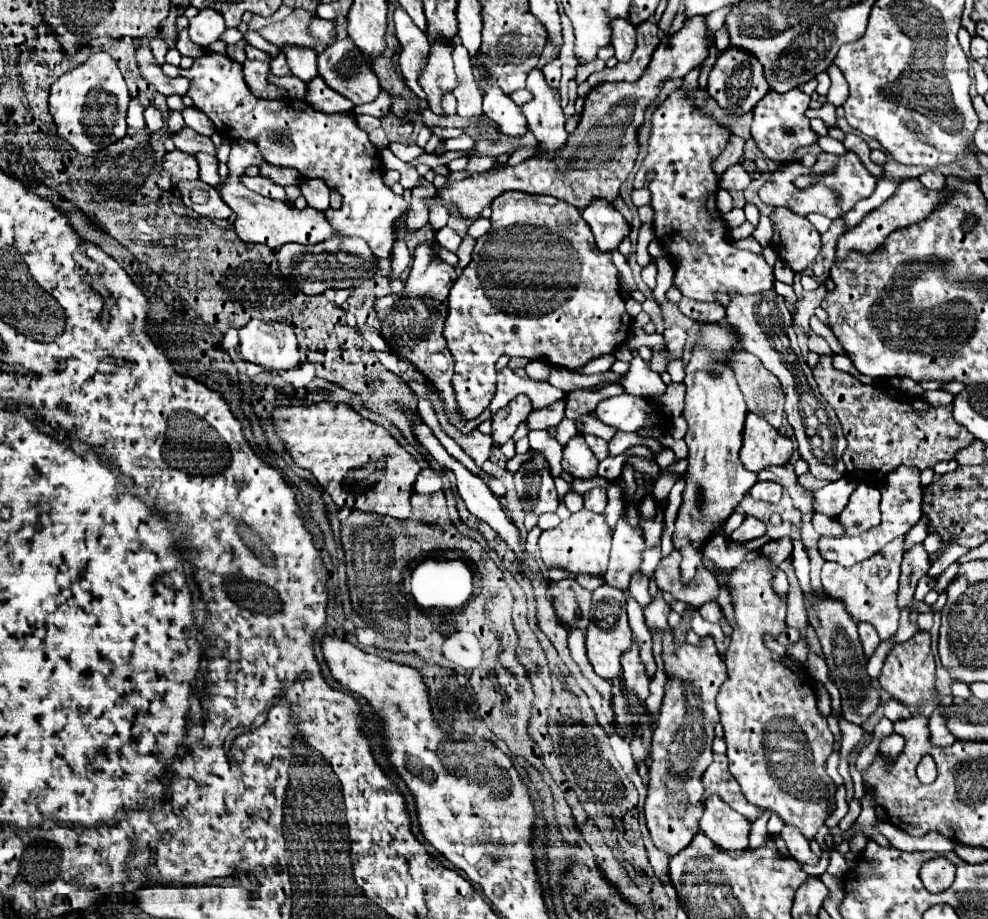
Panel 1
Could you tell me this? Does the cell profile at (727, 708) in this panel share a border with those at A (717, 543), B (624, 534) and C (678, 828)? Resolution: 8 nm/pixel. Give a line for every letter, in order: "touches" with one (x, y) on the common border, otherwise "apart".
A: touches (730, 574)
B: apart
C: touches (720, 688)

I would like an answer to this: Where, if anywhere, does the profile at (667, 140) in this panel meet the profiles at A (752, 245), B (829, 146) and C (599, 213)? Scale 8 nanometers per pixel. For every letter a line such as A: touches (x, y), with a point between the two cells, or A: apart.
A: touches (744, 249)
B: apart
C: apart

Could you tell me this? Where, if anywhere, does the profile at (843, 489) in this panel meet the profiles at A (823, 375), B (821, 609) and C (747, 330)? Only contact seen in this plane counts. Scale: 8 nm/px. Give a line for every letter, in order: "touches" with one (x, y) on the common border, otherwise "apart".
A: touches (852, 477)
B: apart
C: touches (837, 479)

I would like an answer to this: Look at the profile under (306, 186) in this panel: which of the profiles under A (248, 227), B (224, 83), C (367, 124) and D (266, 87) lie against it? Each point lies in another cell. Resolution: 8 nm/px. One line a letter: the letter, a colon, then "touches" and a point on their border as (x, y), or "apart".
A: touches (315, 209)
B: touches (318, 179)
C: apart
D: apart

